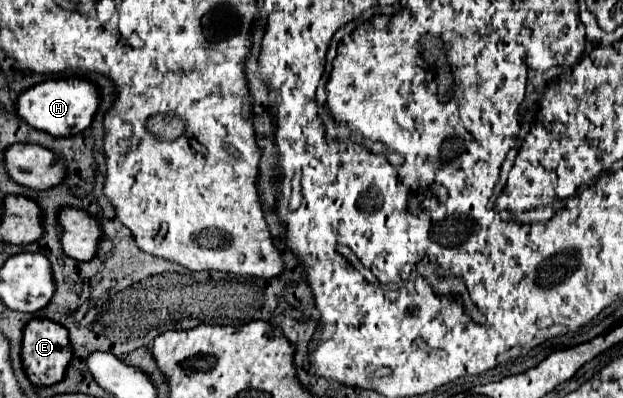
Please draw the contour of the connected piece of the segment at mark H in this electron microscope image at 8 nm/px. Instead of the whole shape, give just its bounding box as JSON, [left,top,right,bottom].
[18,78,100,136]

